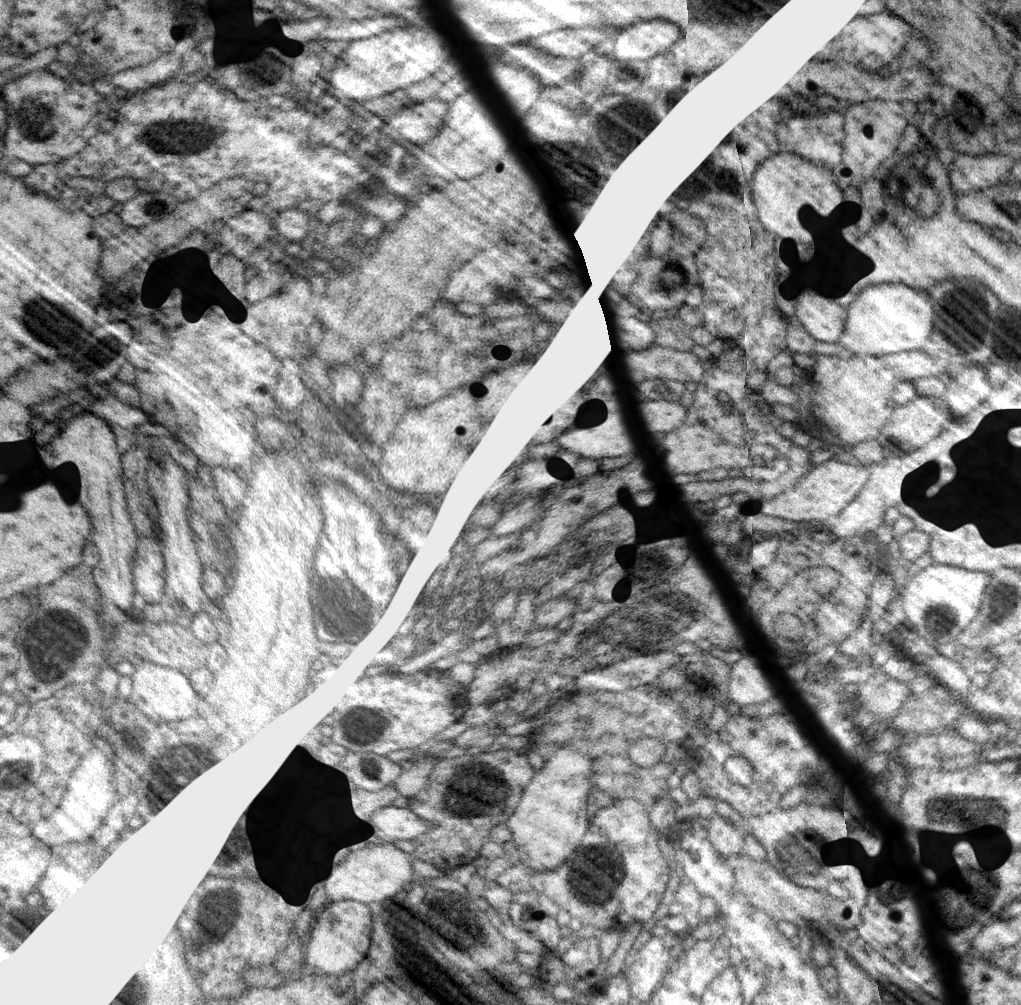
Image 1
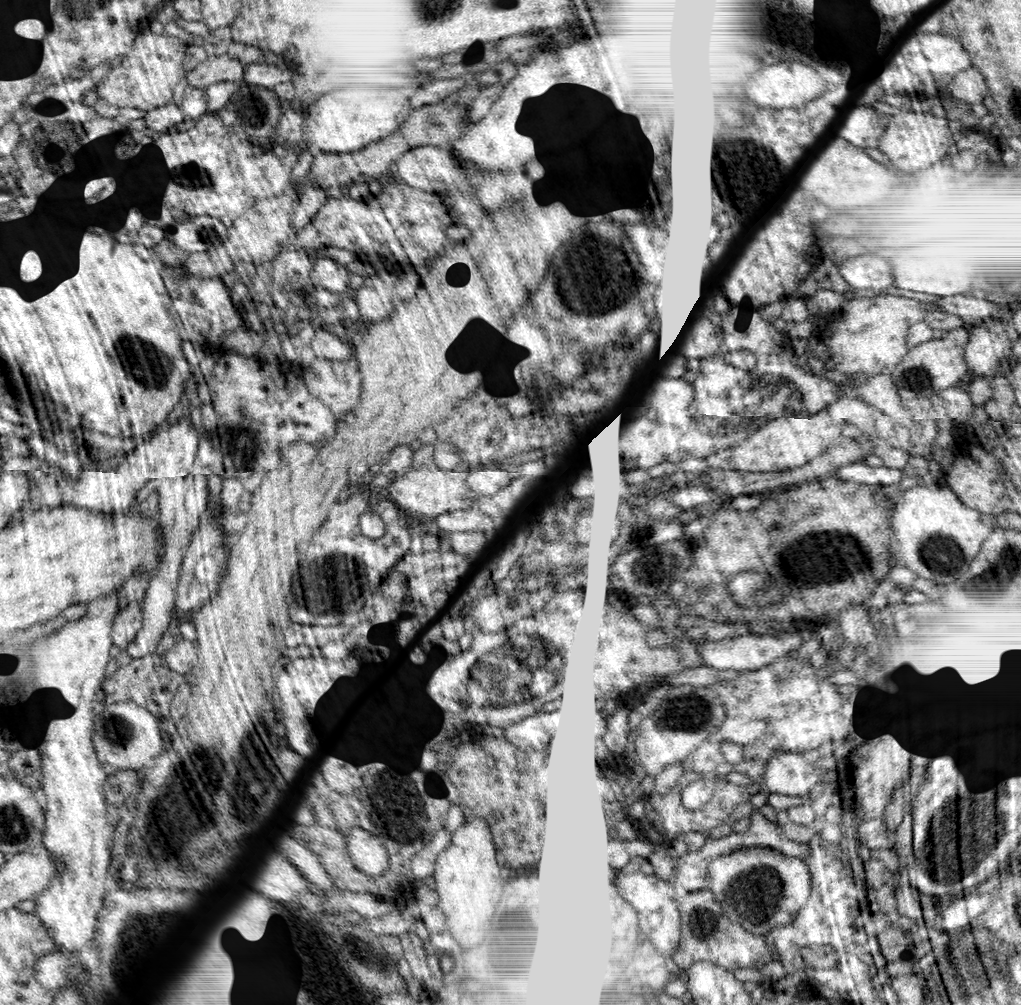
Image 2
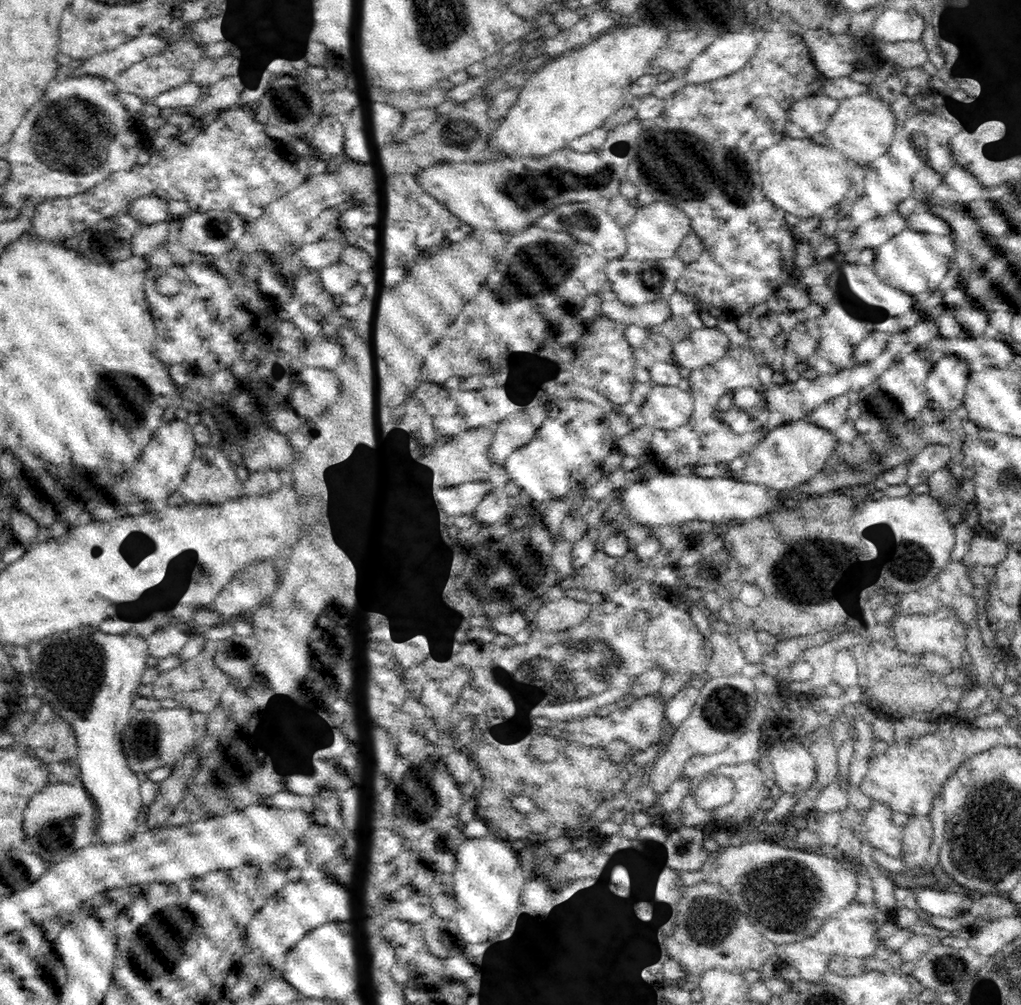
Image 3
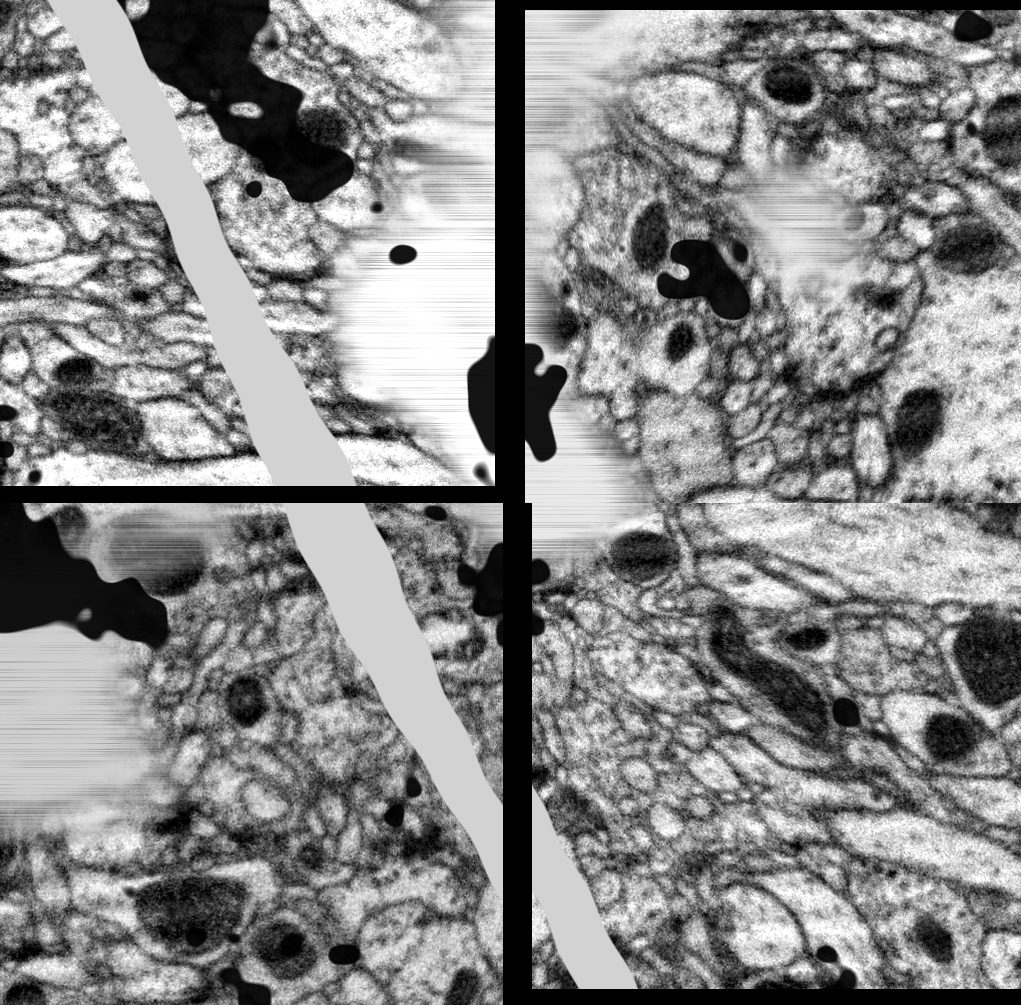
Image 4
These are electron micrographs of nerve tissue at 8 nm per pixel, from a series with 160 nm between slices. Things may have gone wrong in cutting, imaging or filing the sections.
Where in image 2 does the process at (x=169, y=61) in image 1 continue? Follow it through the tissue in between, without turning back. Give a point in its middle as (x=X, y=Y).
(x=164, y=119)

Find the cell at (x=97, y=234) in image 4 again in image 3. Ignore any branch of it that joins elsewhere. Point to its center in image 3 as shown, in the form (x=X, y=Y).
(x=870, y=236)

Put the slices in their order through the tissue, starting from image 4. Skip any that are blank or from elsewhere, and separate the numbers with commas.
4, 3, 2, 1

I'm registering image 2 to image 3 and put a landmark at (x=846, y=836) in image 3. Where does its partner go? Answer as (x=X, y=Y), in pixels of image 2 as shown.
(x=822, y=829)

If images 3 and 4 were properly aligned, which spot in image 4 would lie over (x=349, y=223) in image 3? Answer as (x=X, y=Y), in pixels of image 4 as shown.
(x=725, y=224)

